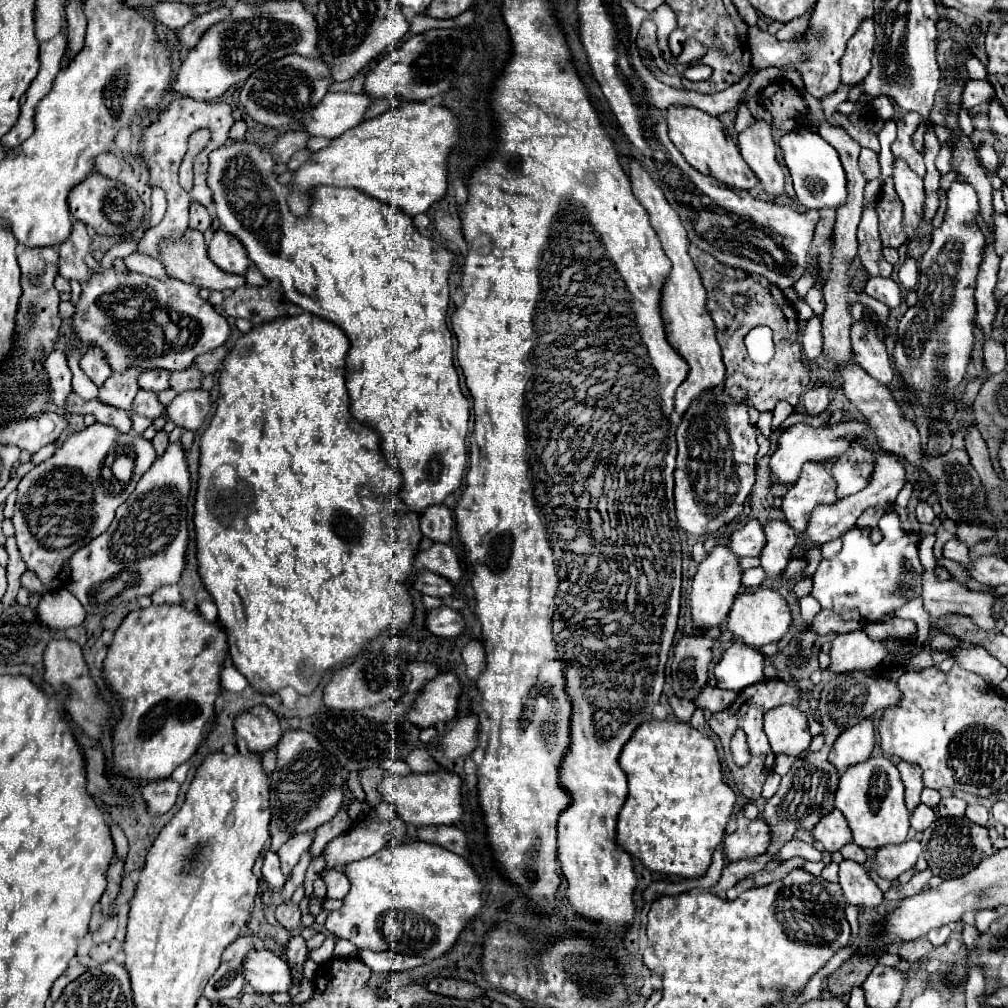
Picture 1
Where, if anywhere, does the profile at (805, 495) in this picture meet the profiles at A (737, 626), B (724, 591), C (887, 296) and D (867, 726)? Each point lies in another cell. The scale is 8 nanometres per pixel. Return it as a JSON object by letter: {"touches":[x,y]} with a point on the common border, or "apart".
{"A":"apart","B":"apart","C":"apart","D":"apart"}

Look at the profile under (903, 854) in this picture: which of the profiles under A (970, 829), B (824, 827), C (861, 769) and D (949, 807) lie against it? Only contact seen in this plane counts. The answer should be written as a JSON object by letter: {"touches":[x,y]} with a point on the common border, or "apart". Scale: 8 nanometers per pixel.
{"A":{"touches":[920,846]},"B":"apart","C":{"touches":[893,844]},"D":"apart"}

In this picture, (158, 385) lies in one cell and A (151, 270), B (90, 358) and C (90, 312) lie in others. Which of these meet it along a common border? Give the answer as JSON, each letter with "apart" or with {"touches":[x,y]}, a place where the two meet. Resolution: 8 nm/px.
{"A":"apart","B":"apart","C":{"touches":[157,368]}}

